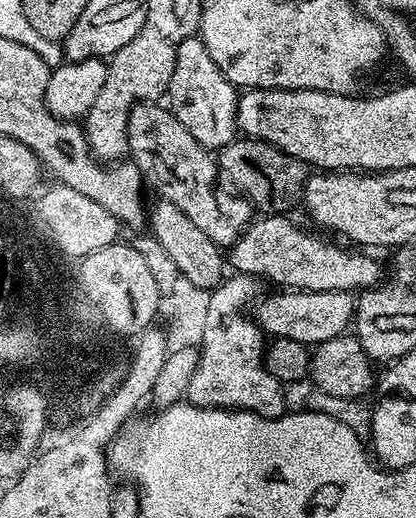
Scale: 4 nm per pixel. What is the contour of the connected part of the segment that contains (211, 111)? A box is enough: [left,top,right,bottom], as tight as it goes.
[166,36,239,151]

